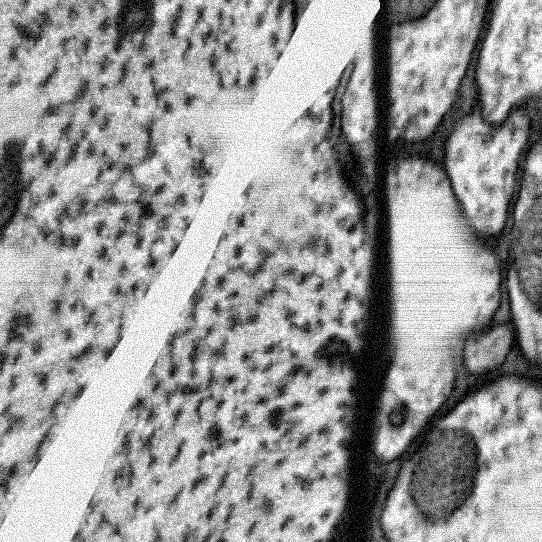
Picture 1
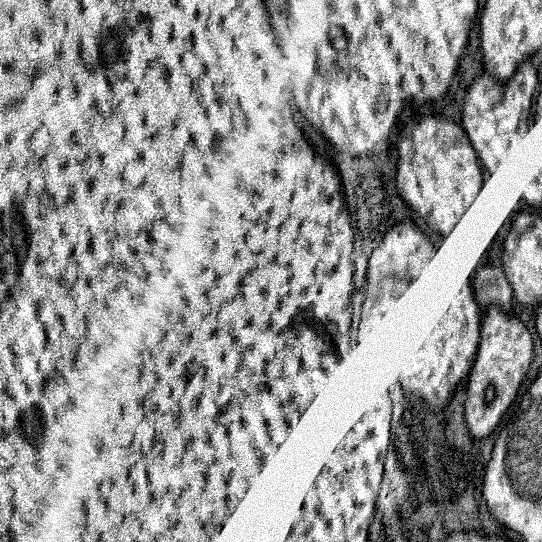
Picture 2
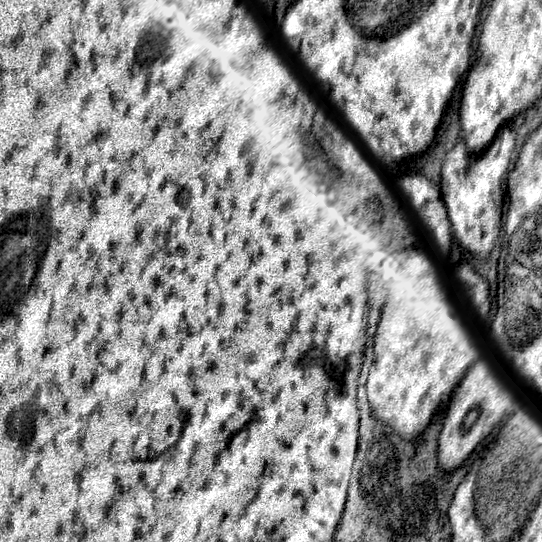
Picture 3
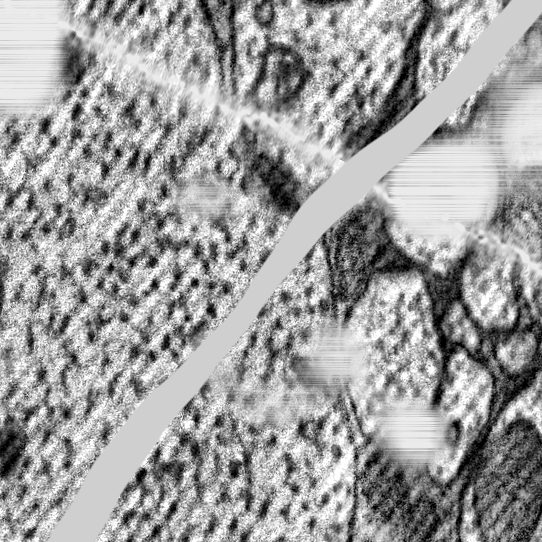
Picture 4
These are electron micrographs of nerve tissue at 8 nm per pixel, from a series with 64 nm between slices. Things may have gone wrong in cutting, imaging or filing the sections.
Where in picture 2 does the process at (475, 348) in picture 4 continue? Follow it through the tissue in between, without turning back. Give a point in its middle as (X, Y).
(491, 287)

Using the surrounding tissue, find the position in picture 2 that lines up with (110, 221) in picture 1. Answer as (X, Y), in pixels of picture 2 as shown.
(117, 252)

